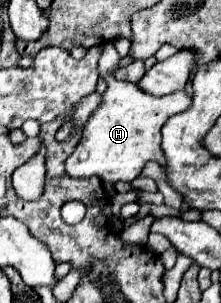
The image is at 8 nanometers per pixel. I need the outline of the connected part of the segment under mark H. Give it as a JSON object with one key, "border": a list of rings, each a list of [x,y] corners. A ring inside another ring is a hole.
{"border":[[[112,43],[102,45],[102,55],[98,61],[100,77],[106,81],[108,89],[102,95],[102,105],[90,115],[88,123],[82,127],[82,139],[74,153],[66,159],[66,173],[70,177],[82,179],[98,175],[106,183],[116,181],[134,181],[146,161],[158,161],[164,165],[164,157],[160,157],[160,129],[164,123],[186,111],[192,105],[192,97],[182,89],[170,95],[150,95],[144,89],[140,89],[136,83],[130,81],[118,81],[114,77],[113,64],[118,64],[121,56]]]}

